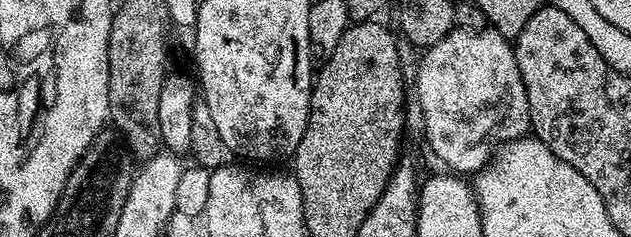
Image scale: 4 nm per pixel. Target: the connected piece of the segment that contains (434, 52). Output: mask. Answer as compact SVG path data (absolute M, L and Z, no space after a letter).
M455 28L447 36L443 36L443 40L439 40L434 46L428 47L422 54L425 55L422 56L421 63L417 66L417 94L415 94L415 100L423 112L423 124L425 125L423 138L426 138L426 140L429 141L429 146L433 149L434 156L445 165L442 167L448 168L450 171L456 172L461 176L476 175L477 171L485 167L489 163L490 158L493 157L495 153L495 144L513 142L517 138L530 133L531 123L529 120L527 92L523 88L521 73L515 64L515 56L513 55L510 39L504 38L498 30L486 28L479 32L471 32L470 30Z

